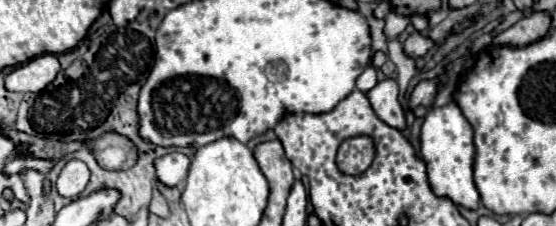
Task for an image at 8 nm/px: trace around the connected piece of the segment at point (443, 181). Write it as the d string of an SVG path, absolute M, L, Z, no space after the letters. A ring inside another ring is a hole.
M451 101L445 107L433 107L423 121L421 127L421 159L427 165L427 175L431 189L439 197L449 197L455 205L477 209L479 207L479 191L473 181L473 161L475 161L475 145L473 145L473 129L469 121L463 117L461 107Z

